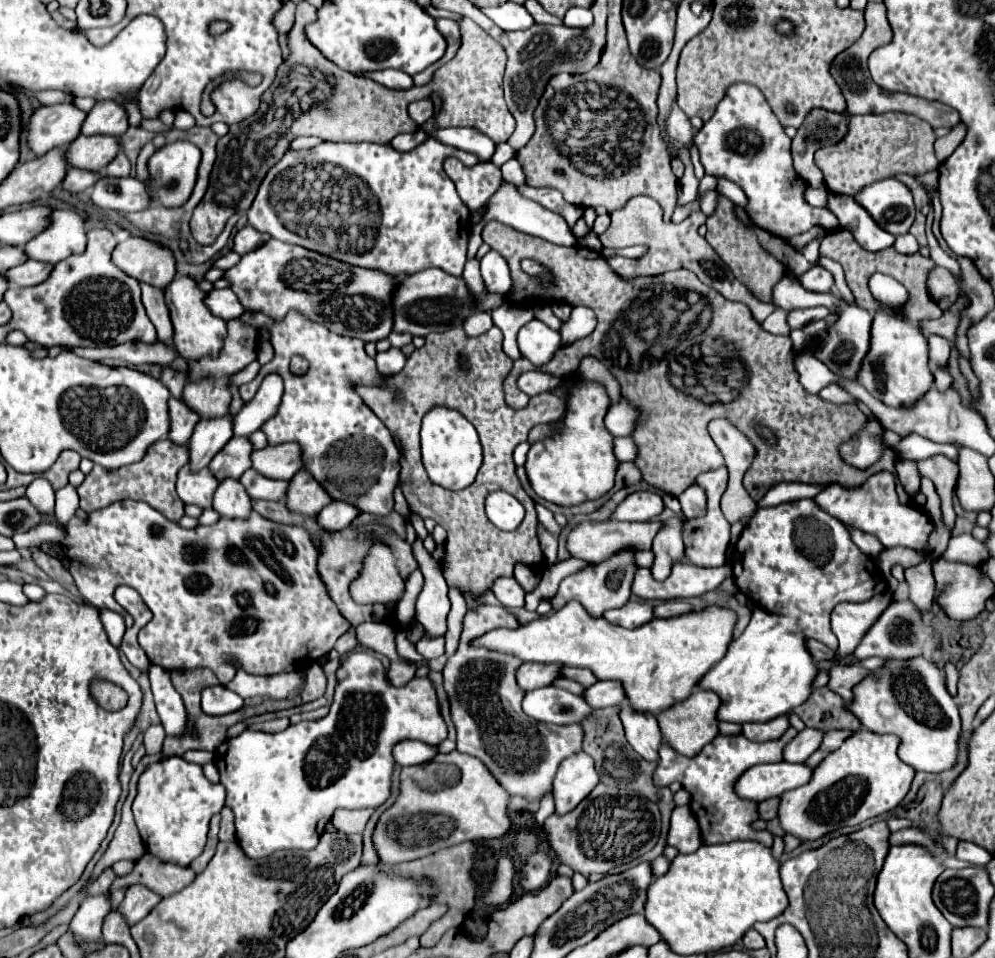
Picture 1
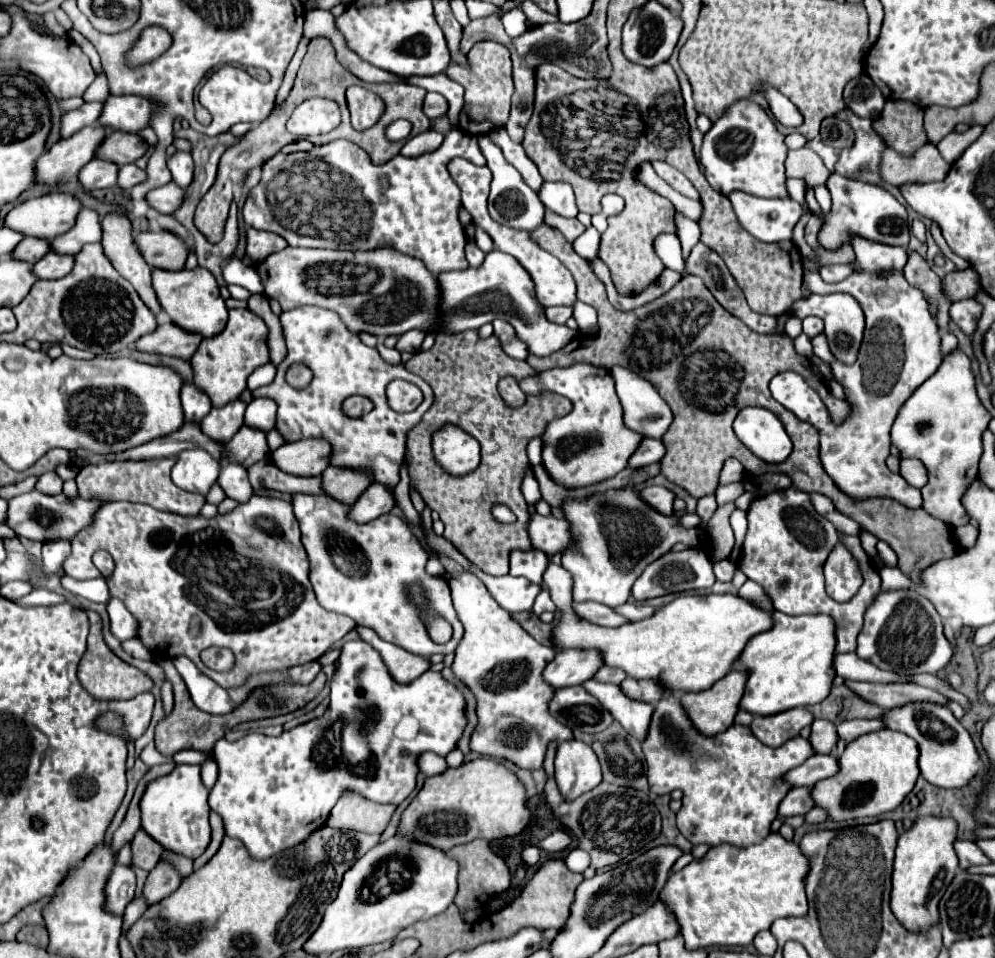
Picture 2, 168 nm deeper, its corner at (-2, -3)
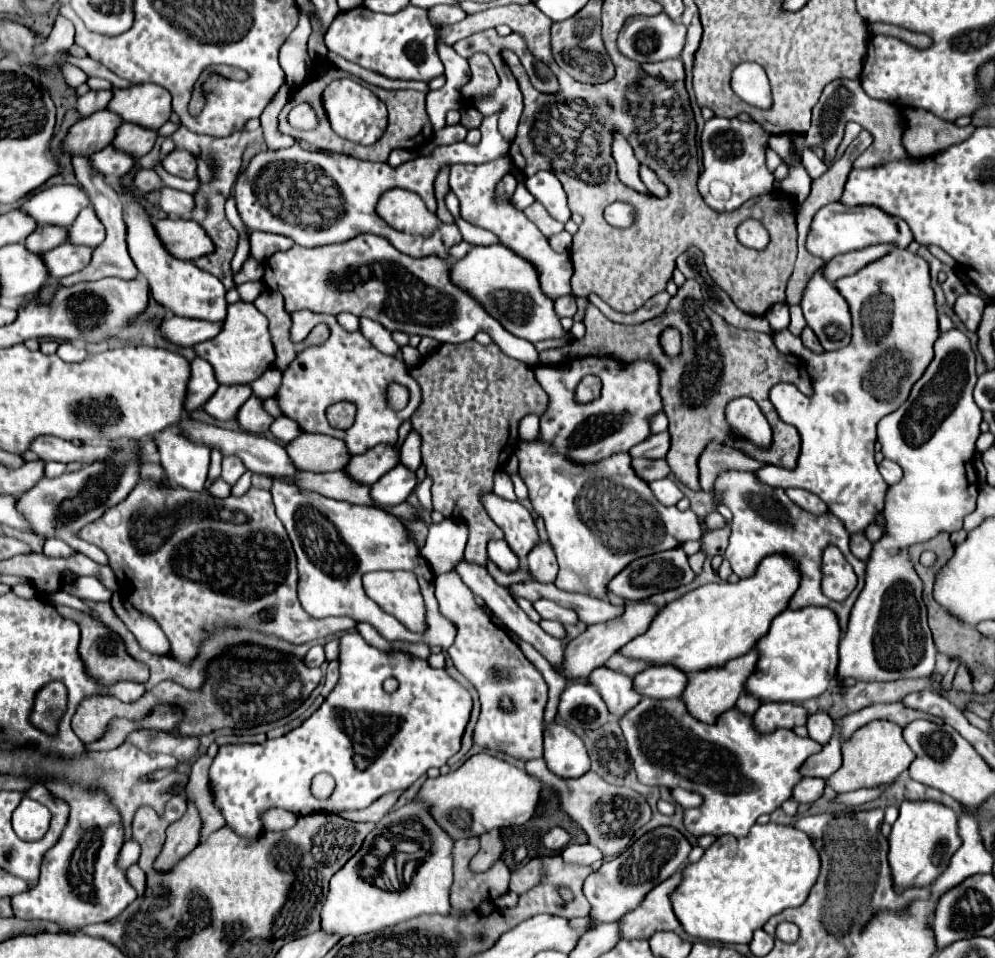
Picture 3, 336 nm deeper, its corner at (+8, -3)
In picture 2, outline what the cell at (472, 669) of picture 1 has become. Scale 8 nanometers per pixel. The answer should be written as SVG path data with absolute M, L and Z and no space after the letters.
M463 573L459 579L451 579L449 587L455 611L465 627L451 669L477 701L479 721L469 741L471 751L513 761L521 769L541 769L549 743L573 739L573 731L557 723L545 707L551 689L541 679L541 671L553 661L555 651L537 643L505 609L497 607L497 601L475 575Z

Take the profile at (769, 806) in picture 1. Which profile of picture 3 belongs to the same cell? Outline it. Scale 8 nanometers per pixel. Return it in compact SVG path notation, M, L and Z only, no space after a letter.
M805 777L793 789L793 799L797 799L799 803L813 803L813 801L817 801L823 795L825 785L827 785L825 779L809 779L809 777Z

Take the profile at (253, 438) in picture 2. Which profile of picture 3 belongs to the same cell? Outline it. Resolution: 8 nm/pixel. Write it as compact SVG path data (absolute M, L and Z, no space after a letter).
M251 395L245 405L239 409L237 413L237 419L239 419L239 425L245 429L245 431L253 431L253 433L259 433L259 431L267 431L269 425L275 421L275 417L271 417L265 409L263 409L263 399Z

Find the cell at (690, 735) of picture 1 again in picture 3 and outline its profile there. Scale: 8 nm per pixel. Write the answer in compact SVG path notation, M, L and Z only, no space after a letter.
M751 649L749 653L741 655L739 659L727 661L723 667L711 667L705 671L689 674L687 691L684 691L681 697L687 703L687 709L691 711L691 715L703 723L713 723L723 711L731 709L735 705L737 697L745 691L745 681L753 673L757 659L759 659L759 653L755 649Z

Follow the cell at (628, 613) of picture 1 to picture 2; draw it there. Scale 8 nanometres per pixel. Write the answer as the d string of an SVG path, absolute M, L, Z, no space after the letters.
M585 601L585 603L573 603L577 615L581 615L583 619L589 619L591 623L597 625L605 625L605 627L617 627L617 625L625 625L629 623L621 613L613 611L607 605L601 603L593 603L593 601Z

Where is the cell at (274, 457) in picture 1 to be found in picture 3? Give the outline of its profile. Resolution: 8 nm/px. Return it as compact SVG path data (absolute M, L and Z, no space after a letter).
M301 433L287 445L287 451L291 451L291 459L295 459L303 471L311 473L345 469L351 459L345 441L321 433Z

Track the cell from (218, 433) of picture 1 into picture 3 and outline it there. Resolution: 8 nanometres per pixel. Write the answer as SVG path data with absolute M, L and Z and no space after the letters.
M221 385L219 391L205 403L205 411L219 421L229 421L237 415L239 407L251 397L251 385Z

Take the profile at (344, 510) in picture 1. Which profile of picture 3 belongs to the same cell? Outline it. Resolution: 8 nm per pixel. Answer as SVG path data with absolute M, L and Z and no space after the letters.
M403 463L393 467L387 475L383 475L375 485L371 485L371 495L375 495L377 503L403 503L409 493L417 485L415 471L407 469Z

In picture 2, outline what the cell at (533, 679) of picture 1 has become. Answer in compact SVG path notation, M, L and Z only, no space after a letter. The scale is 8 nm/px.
M563 651L543 669L543 679L555 689L581 685L591 679L601 665L597 651Z

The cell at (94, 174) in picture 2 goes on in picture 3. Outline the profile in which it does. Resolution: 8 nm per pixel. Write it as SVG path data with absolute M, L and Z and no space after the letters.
M109 145L103 151L97 151L95 155L89 157L93 167L99 169L107 179L115 179L115 177L123 177L127 175L133 165L135 165L135 157L127 155L125 151Z

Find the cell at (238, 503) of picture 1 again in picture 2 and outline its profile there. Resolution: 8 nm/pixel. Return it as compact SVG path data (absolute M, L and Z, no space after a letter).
M229 463L227 467L223 467L217 483L225 491L225 497L237 503L247 503L249 497L253 495L253 489L249 487L249 481L247 481L247 471L237 463Z

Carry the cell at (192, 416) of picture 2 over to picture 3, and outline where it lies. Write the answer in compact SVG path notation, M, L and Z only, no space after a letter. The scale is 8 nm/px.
M197 357L191 363L191 383L189 383L189 393L187 393L187 403L185 409L193 411L207 403L211 395L219 389L219 381L215 379L213 365L201 357Z

